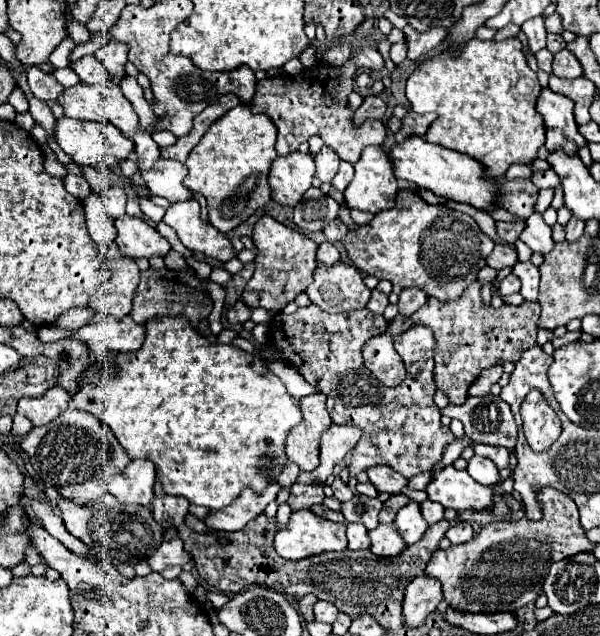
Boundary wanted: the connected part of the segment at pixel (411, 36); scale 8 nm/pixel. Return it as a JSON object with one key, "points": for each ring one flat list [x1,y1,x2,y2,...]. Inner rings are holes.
{"points":[[405,27,403,29,403,33,405,33,405,39,407,39,407,43,409,43,409,53,407,53,407,57,411,59,411,61,419,61,419,59,423,59,435,45,439,45,441,43,441,39,447,35,447,31,443,31,443,29,429,29,427,33,417,33,413,27]]}

